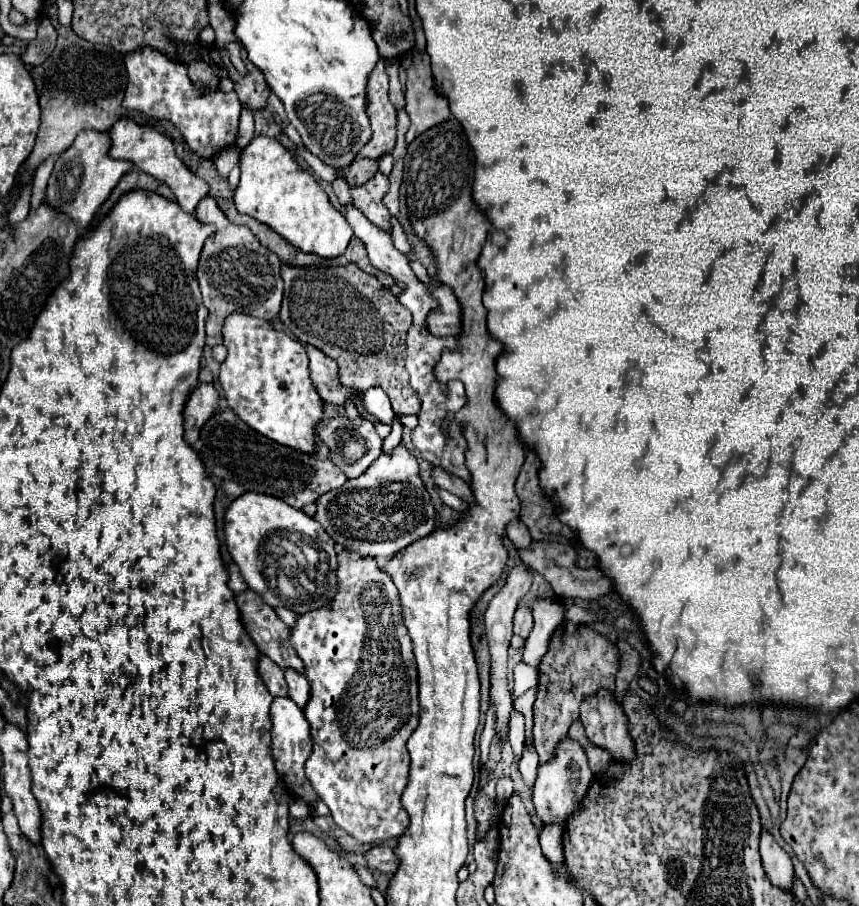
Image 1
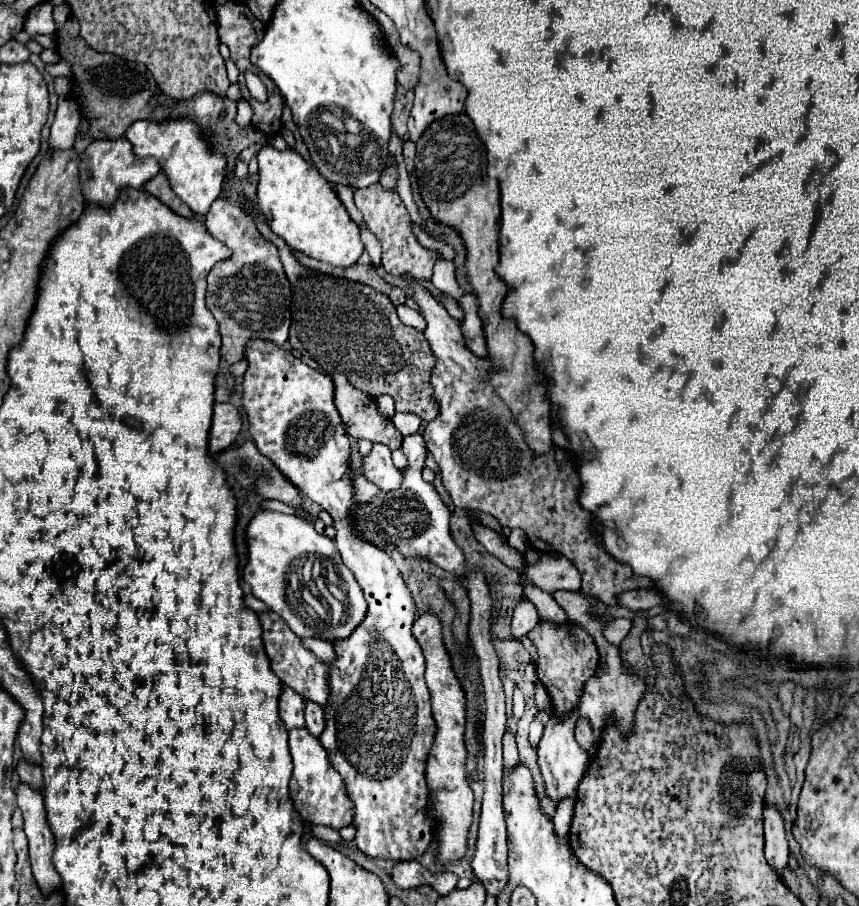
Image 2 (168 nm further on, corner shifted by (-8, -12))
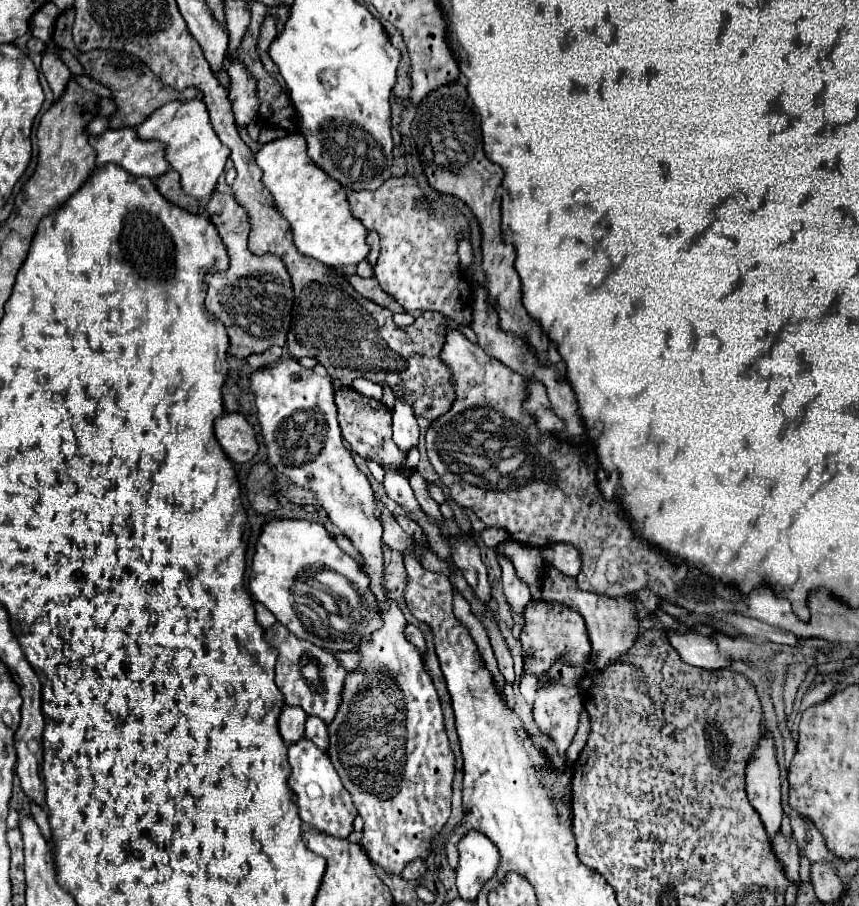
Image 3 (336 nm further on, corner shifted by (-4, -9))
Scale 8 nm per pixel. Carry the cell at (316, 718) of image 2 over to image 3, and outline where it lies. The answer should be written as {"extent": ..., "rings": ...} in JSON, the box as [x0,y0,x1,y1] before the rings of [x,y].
{"extent":[305,717,329,751],"rings":[[[307,717],[307,731],[305,731],[305,737],[311,739],[321,751],[327,751],[329,733],[327,733],[327,725],[325,725],[319,717]]]}

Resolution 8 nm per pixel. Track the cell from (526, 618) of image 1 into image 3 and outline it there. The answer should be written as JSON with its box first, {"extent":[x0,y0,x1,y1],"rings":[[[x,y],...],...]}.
{"extent":[497,557,531,613],"rings":[[[497,557],[501,569],[503,569],[503,591],[505,597],[511,605],[513,613],[523,613],[525,605],[531,601],[531,593],[529,589],[523,585],[523,581],[519,581],[519,575],[515,573],[511,561],[507,561],[507,557]]]}

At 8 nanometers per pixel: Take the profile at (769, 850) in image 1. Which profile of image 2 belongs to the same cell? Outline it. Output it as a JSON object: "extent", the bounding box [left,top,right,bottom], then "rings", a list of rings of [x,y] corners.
{"extent":[763,806,789,876],"rings":[[[765,806],[763,820],[765,820],[765,858],[769,866],[781,876],[783,870],[789,866],[789,850],[785,840],[783,818],[773,806]]]}

